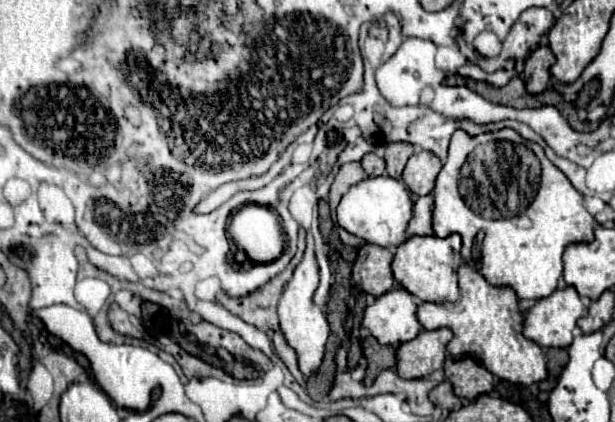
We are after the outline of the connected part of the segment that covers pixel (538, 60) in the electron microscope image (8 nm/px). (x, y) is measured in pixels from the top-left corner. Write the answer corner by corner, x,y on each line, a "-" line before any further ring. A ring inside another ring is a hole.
537,47
535,51
531,51
529,59
525,61
525,71
523,71
525,87
529,93
537,95
547,89
549,69
553,63
555,63
555,57
549,47

